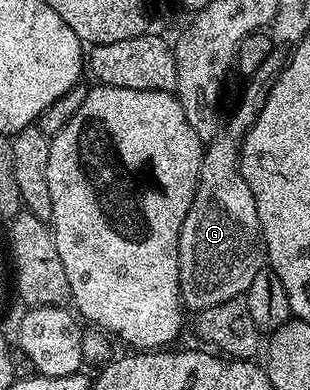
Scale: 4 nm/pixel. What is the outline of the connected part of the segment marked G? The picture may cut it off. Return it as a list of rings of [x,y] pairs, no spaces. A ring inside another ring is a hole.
[[[274,51],[254,71],[250,84],[242,91],[242,100],[230,119],[230,124],[219,130],[215,139],[205,144],[202,153],[202,168],[198,178],[196,197],[188,209],[188,217],[184,217],[184,225],[180,229],[180,241],[178,242],[178,260],[180,261],[180,293],[183,304],[197,313],[208,309],[212,305],[220,305],[229,299],[237,299],[245,296],[252,285],[252,277],[264,269],[264,244],[262,242],[262,226],[256,213],[256,197],[252,197],[252,189],[248,189],[248,181],[244,181],[242,171],[238,167],[238,152],[242,142],[242,136],[260,115],[260,109],[264,107],[264,101],[268,99],[270,86],[276,80],[286,65],[287,52]]]

